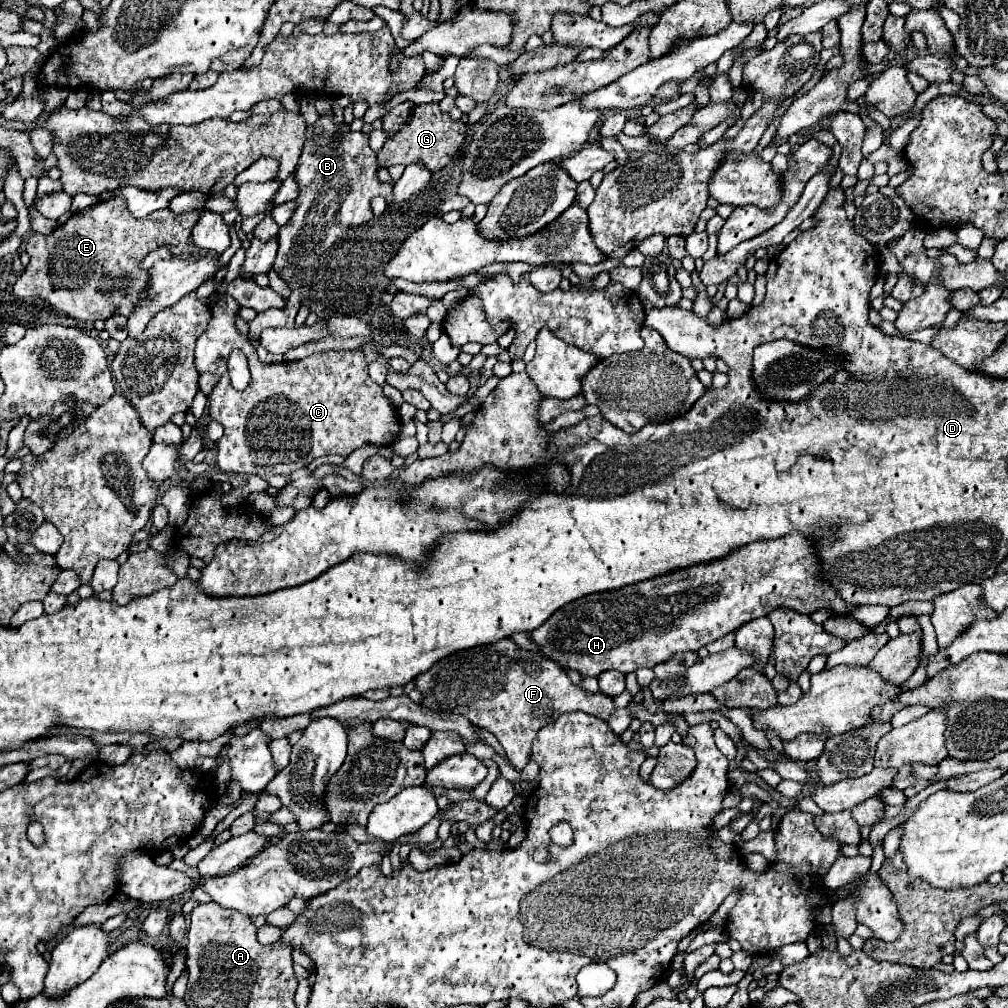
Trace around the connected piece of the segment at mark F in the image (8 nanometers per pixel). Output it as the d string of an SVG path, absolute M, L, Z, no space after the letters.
M511 639L463 649L441 659L429 671L415 677L415 689L423 693L425 707L465 715L477 727L493 733L515 769L523 769L529 763L537 731L561 713L585 711L607 719L615 709L611 697L573 685L563 667L545 655L517 647Z

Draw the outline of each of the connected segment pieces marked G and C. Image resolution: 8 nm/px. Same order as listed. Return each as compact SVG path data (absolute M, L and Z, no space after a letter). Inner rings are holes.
M427 103L427 105L417 105L411 111L411 117L403 123L401 131L391 135L383 149L377 153L379 165L381 167L391 167L395 163L401 165L413 165L413 163L423 163L431 173L441 171L451 157L457 153L459 145L465 139L465 123L451 119L449 113L443 113L437 103Z
M221 295L211 303L213 323L209 323L209 331L201 335L195 347L195 365L199 371L209 371L219 375L219 383L209 395L209 415L225 427L223 437L217 441L217 467L227 473L241 475L259 475L267 479L269 475L287 475L295 469L307 467L315 457L321 455L341 455L349 457L355 449L365 443L389 445L397 439L401 429L401 421L397 409L385 399L381 385L377 385L367 371L365 353L359 349L353 351L323 351L309 355L301 361L283 361L265 365L257 359L257 351L251 341L235 329L235 313L239 305L231 295ZM233 349L241 349L249 359L251 383L245 391L235 391L229 383L227 375L227 357Z

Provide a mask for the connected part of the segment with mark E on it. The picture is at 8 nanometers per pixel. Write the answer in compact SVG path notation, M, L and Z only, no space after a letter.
M121 199L99 201L93 207L87 207L85 213L71 215L69 221L59 225L51 235L31 235L25 247L31 261L15 283L13 293L17 299L41 297L57 307L59 313L79 321L107 319L117 311L131 315L137 299L147 287L147 271L141 271L137 263L153 251L153 247L169 245L173 247L173 253L181 257L215 257L213 251L197 249L191 241L191 229L197 219L197 211L175 217L169 209L159 209L143 219L135 219L125 211L125 203L121 203Z

